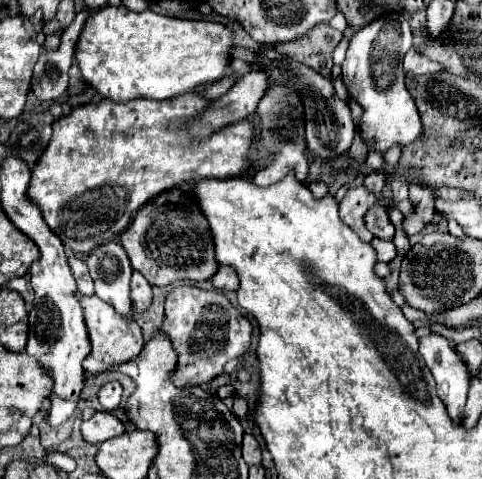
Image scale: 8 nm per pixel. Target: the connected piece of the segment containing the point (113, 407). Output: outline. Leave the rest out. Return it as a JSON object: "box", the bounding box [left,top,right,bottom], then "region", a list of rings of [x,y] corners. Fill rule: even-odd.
{"box":[98,382,122,417],"region":[[[108,382],[100,388],[98,400],[103,409],[118,417],[120,403],[122,400],[122,384],[120,382]]]}

